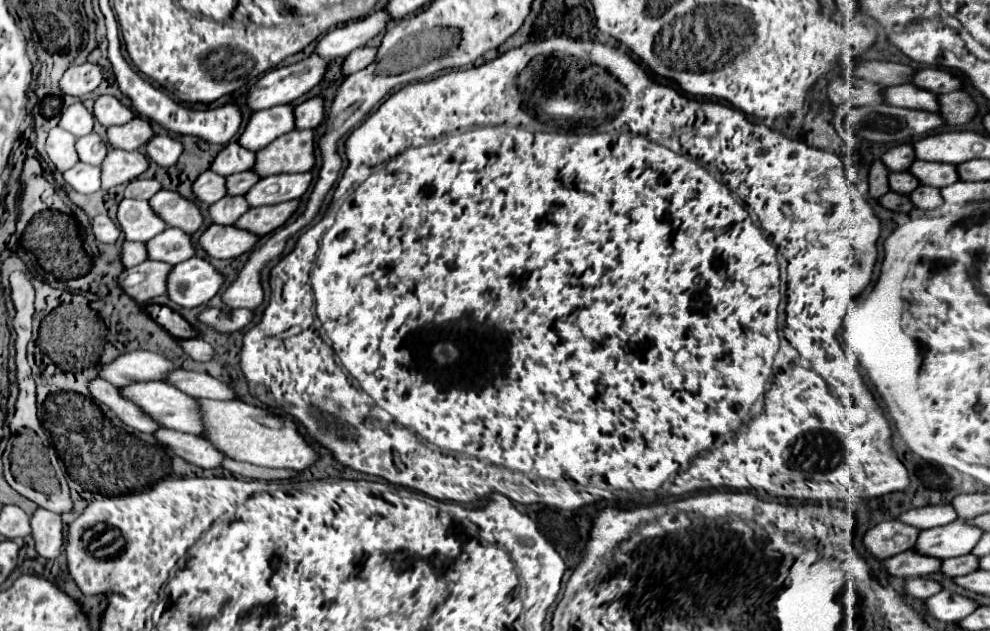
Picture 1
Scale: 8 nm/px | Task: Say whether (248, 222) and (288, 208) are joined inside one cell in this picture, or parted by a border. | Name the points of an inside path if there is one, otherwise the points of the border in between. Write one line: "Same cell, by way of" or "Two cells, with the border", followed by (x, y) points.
Same cell, by way of (249, 223)

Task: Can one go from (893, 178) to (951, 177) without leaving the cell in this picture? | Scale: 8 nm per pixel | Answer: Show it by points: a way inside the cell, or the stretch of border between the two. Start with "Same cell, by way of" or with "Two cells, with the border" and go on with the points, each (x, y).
Two cells, with the border (909, 171), (910, 173), (912, 173), (912, 175), (914, 175), (914, 177), (918, 178), (918, 181), (920, 181), (921, 184)

